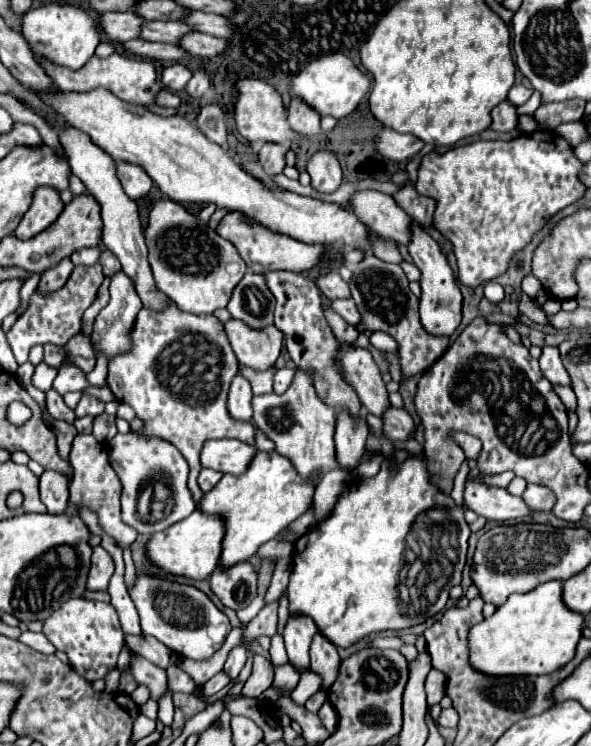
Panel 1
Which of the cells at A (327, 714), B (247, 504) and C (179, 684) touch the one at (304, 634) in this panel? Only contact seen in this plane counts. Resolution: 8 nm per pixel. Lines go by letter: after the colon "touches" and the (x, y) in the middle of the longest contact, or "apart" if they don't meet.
A: apart
B: apart
C: apart

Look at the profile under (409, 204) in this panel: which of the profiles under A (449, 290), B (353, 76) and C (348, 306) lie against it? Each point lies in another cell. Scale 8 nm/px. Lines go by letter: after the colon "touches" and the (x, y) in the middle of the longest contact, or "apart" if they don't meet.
A: touches (418, 224)
B: apart
C: apart

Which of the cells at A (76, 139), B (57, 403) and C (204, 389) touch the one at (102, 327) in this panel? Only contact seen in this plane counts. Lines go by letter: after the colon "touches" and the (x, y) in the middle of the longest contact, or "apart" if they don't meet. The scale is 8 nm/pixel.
A: touches (133, 287)
B: apart
C: touches (130, 338)

